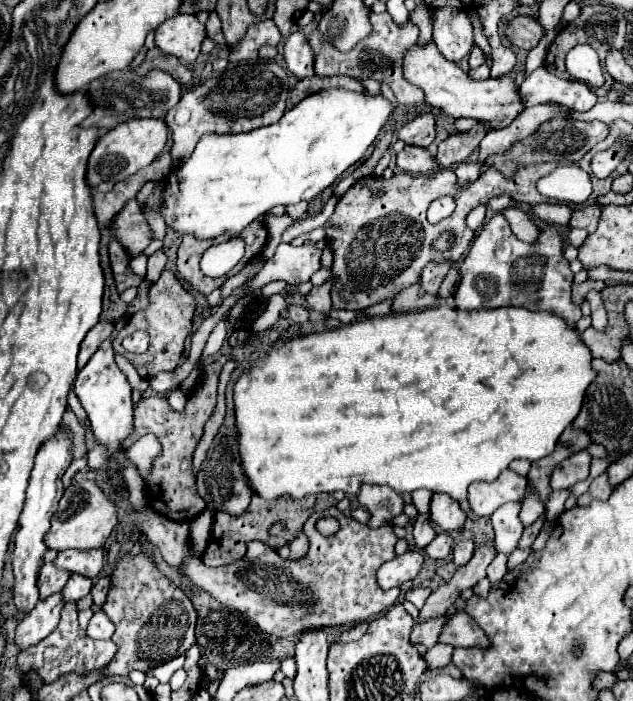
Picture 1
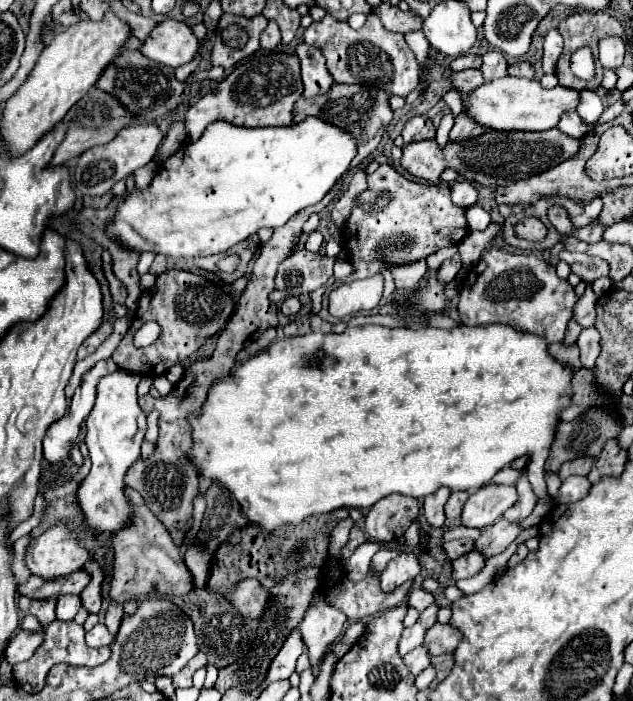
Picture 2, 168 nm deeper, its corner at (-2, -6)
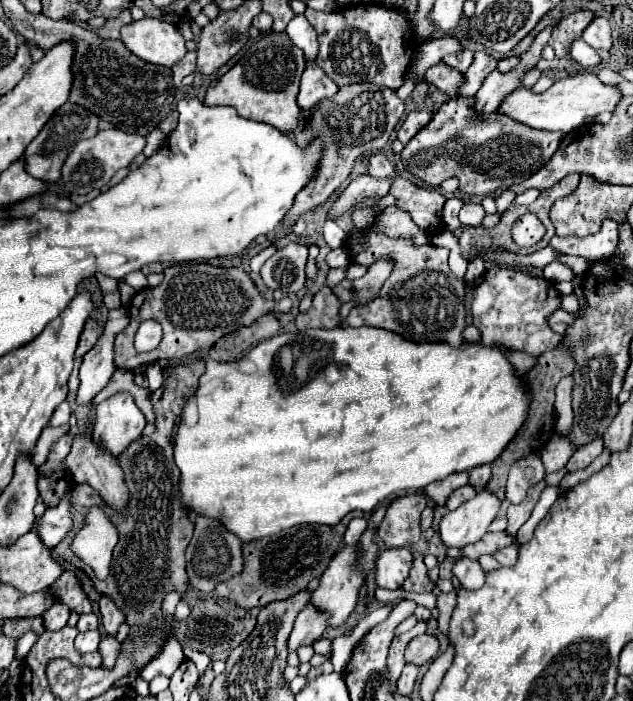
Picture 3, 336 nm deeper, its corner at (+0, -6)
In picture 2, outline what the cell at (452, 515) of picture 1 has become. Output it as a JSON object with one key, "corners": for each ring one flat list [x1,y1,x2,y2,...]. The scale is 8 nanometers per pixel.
{"corners":[[454,491,454,493,450,495,448,503,446,503,446,517,458,519,460,513,462,513,464,503,466,503,466,499,468,499,468,495,470,495,470,493,466,493,466,491]]}

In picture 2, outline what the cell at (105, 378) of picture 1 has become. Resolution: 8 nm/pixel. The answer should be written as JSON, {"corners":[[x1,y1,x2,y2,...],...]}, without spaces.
{"corners":[[124,369,106,375,98,383,98,397,92,413,86,419,86,445,90,451,92,469,78,485,76,503,82,511,84,525,92,533,118,531,132,515,132,507,124,495,124,475,140,457,140,445,146,435,146,413,138,405,137,387,142,375]]}

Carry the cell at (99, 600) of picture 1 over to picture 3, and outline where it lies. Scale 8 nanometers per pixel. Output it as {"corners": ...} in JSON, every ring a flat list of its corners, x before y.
{"corners":[[64,571,62,577,50,587,62,603,66,603,76,613,92,613,92,605,88,595,84,593,82,585,76,579,74,571]]}

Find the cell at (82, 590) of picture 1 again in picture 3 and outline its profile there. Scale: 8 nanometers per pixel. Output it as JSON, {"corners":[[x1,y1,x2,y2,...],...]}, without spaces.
{"corners":[[56,603,56,605,50,607,42,617,44,617,44,627,46,627,48,631,58,631,58,629,62,629,62,627,68,623,70,609,68,609,68,605,64,605,64,603]]}

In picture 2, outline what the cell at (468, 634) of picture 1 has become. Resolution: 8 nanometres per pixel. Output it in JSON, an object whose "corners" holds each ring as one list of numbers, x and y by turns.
{"corners":[[434,623,434,627,430,627,426,631,424,637,424,645,428,647,430,655,442,655,442,653,452,653,456,649,456,645,460,643,462,635,458,635,458,629,454,629,452,625,442,625,442,623]]}

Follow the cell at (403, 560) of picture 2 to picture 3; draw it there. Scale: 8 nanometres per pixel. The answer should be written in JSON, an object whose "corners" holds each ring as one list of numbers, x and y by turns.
{"corners":[[408,547,386,549,376,561,376,585,384,589,400,589,414,563]]}

